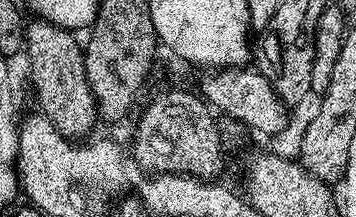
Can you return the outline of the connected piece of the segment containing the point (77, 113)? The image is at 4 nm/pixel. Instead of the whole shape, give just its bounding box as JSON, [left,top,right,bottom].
[26,19,98,138]

